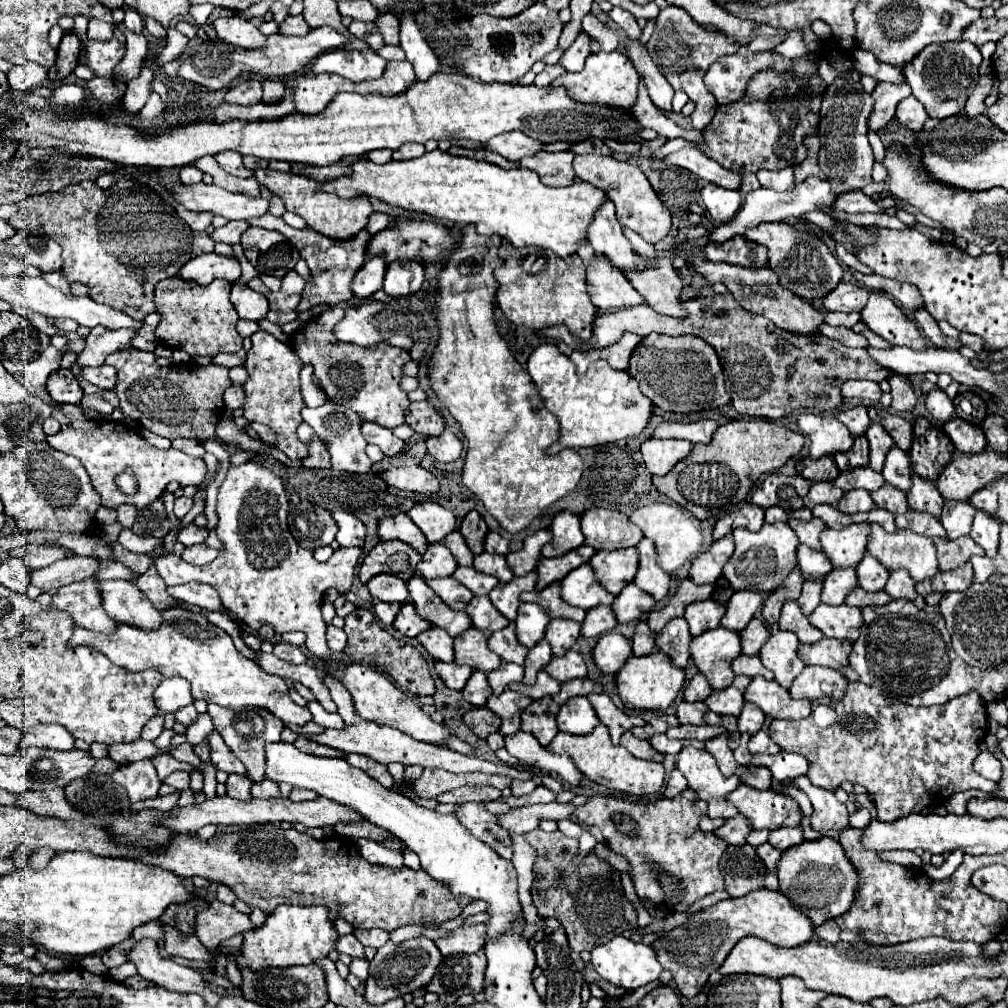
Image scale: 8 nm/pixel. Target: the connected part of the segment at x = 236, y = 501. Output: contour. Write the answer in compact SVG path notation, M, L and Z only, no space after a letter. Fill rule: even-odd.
M243 463L239 467L229 467L227 479L219 487L219 497L217 497L217 515L219 515L219 525L217 525L217 535L225 545L225 551L219 553L219 557L207 565L191 565L183 561L181 557L173 557L173 553L163 555L155 561L155 567L163 581L167 585L183 585L183 583L211 583L219 595L223 605L227 605L229 611L237 613L237 617L251 629L261 629L263 625L271 625L275 633L287 633L287 631L303 631L307 635L307 649L317 655L319 659L327 659L333 667L337 665L335 659L329 657L329 647L325 643L325 621L321 614L323 593L329 587L339 589L341 594L347 593L353 584L355 577L355 567L363 555L361 549L355 547L339 547L327 563L319 563L313 557L313 551L303 549L291 535L287 527L287 495L283 489L283 483L279 477L275 477L269 469L261 467L259 463Z

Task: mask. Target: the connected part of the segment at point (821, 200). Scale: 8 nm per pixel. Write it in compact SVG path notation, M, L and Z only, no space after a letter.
M809 177L807 181L803 181L801 185L793 187L793 189L787 189L783 193L775 193L771 189L757 189L757 191L751 191L745 201L743 201L743 207L741 211L727 223L719 223L709 235L707 235L707 241L709 243L725 243L729 241L731 237L735 235L743 235L745 229L751 229L751 227L757 227L759 223L763 221L783 221L783 219L789 219L789 217L799 217L807 211L815 211L815 209L821 209L825 205L833 205L835 203L835 197L831 197L831 187L829 187L829 181L823 181L819 177Z

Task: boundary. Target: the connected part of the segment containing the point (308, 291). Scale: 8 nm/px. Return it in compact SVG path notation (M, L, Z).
M265 213L263 217L251 217L249 225L255 227L265 227L265 229L273 229L283 233L301 253L301 257L307 261L309 269L311 269L311 279L305 283L305 289L301 293L301 301L297 305L297 313L307 311L315 305L327 303L327 305L339 305L345 303L349 299L353 299L353 289L351 289L351 281L355 277L355 273L363 267L365 263L365 253L367 253L367 243L369 243L369 233L363 229L361 233L357 233L353 239L349 241L331 241L329 237L313 231L313 229L293 229L289 227L281 217L275 217L271 213Z

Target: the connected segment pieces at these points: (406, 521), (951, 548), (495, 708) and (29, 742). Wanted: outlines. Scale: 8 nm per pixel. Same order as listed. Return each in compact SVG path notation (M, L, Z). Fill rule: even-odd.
M399 513L399 515L393 515L393 517L383 517L379 521L377 535L383 541L389 541L389 539L405 541L417 553L425 553L425 549L427 549L427 539L423 537L421 529L407 517L407 513Z
M961 537L959 541L947 541L947 539L933 539L935 549L937 549L937 559L939 559L939 571L951 571L957 569L959 565L965 565L971 555L983 555L983 547L975 545L971 537Z
M505 689L499 697L491 695L487 699L487 709L491 709L495 715L501 717L501 729L499 733L503 737L509 737L513 733L519 731L519 725L521 725L521 713L523 709L531 705L531 699L521 695L521 693L515 693L511 689Z
M37 724L24 730L23 741L19 749L27 747L43 747L43 749L59 749L69 751L75 745L75 737L59 724Z

